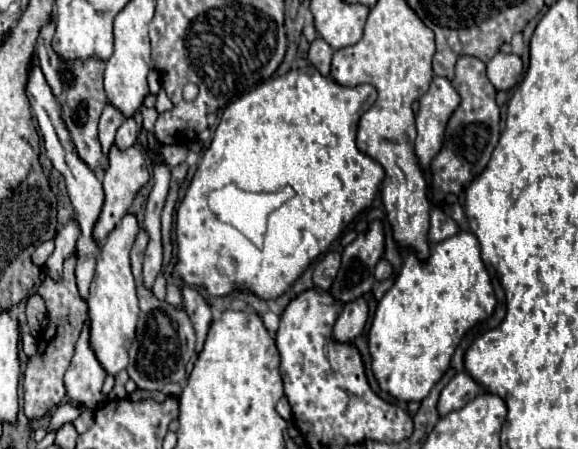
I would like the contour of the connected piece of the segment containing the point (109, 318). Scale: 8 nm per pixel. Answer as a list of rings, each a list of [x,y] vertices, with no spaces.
[[[126,214],[122,222],[108,234],[106,244],[102,246],[102,254],[96,258],[96,274],[88,294],[90,306],[90,346],[104,368],[106,374],[116,376],[120,370],[128,366],[128,350],[136,336],[138,322],[138,296],[136,282],[130,270],[130,248],[138,234],[138,222],[132,214]]]

